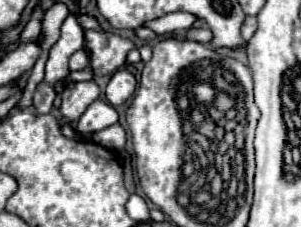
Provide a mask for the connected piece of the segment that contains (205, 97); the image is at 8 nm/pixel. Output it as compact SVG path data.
M200 82L192 88L192 92L194 92L196 102L212 102L212 98L216 98L216 88L212 84Z

